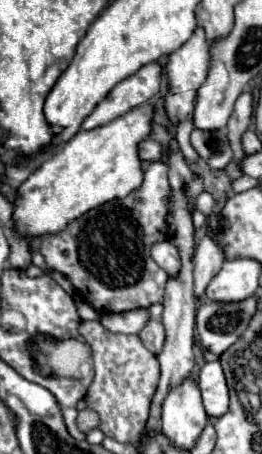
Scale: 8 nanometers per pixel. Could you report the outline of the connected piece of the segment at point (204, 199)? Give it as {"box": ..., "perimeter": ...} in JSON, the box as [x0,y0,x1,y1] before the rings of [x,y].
{"box":[196,190,214,216],"perimeter":[[[202,190],[202,192],[196,196],[196,208],[198,208],[202,214],[210,216],[210,214],[214,212],[214,198],[212,198],[212,194],[206,192],[206,190]]]}

